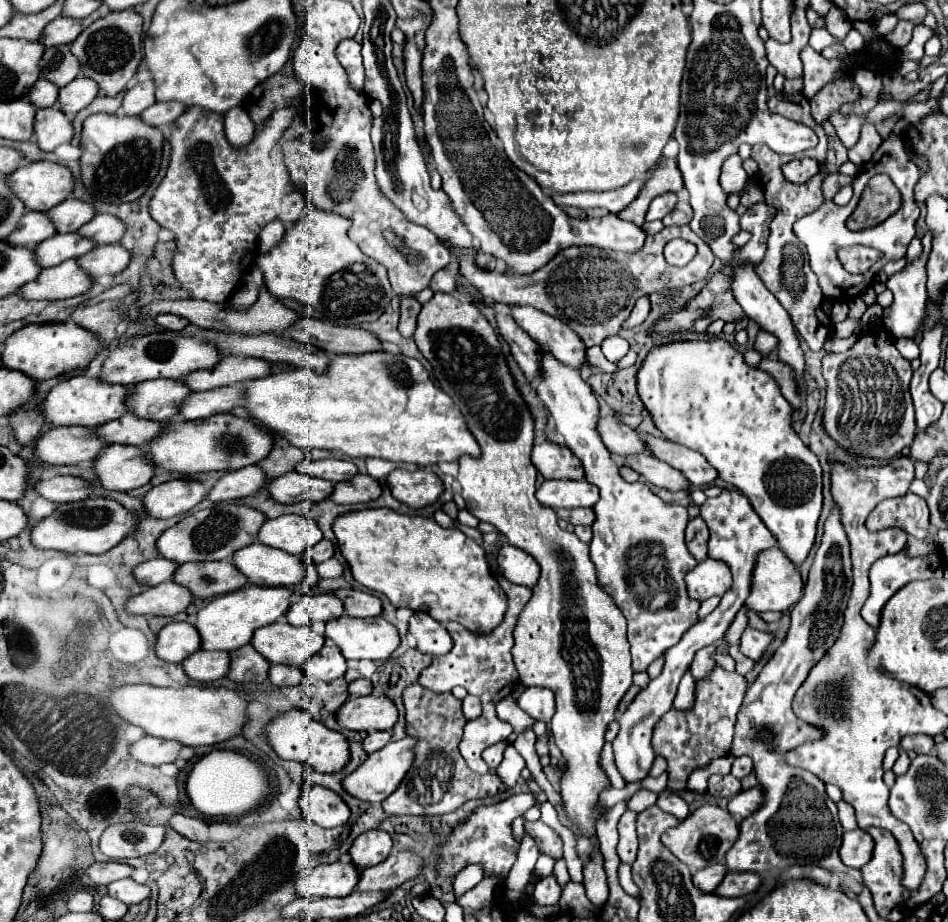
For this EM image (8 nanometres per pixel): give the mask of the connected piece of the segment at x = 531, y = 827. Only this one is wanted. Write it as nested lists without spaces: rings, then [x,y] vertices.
[[[542,821],[536,823],[526,823],[526,831],[534,837],[534,841],[538,843],[538,849],[554,859],[562,857],[562,841],[560,837]]]

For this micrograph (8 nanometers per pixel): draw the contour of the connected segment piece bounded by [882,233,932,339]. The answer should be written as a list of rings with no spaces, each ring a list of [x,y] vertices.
[[[926,233],[922,237],[922,253],[908,263],[902,271],[890,275],[886,279],[886,287],[894,293],[894,303],[884,311],[882,323],[886,327],[888,333],[892,333],[894,337],[910,337],[914,339],[922,327],[924,321],[924,313],[926,313],[926,301],[928,301],[928,291],[926,291],[926,261],[930,255],[930,247],[932,247],[932,235]]]

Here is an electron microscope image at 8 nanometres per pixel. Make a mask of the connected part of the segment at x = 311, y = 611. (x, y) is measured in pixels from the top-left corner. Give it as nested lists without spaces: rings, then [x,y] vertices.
[[[334,593],[324,595],[304,595],[300,601],[290,605],[286,611],[286,621],[290,625],[312,625],[316,621],[330,621],[344,613],[342,601]]]

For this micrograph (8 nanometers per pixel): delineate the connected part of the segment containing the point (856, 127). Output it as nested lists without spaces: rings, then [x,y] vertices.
[[[834,111],[828,121],[836,127],[836,133],[840,137],[840,141],[850,149],[856,141],[858,141],[858,135],[860,135],[860,123],[862,123],[862,117],[858,113],[852,113],[850,117],[844,117],[840,115],[838,111]]]

